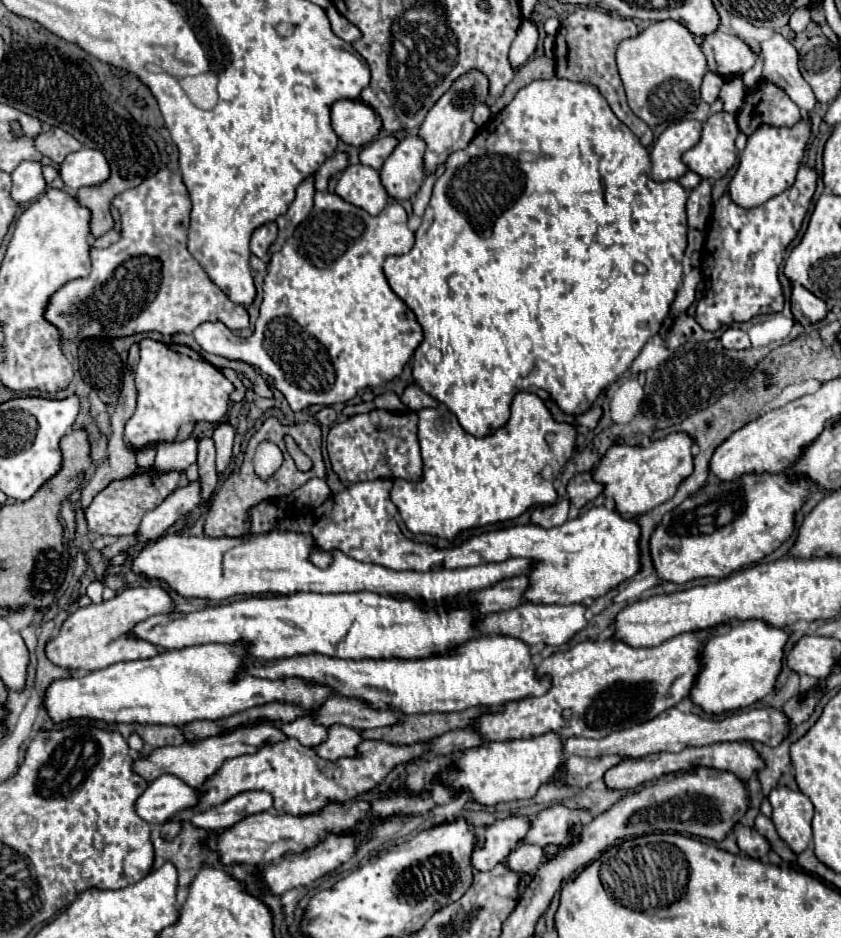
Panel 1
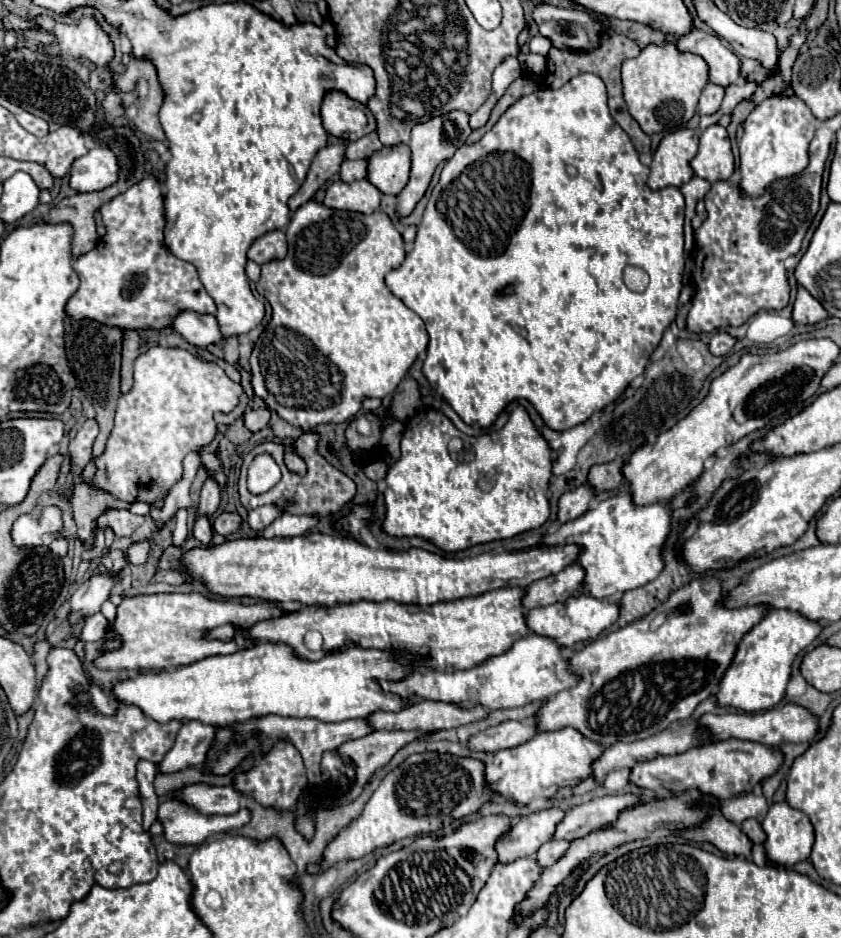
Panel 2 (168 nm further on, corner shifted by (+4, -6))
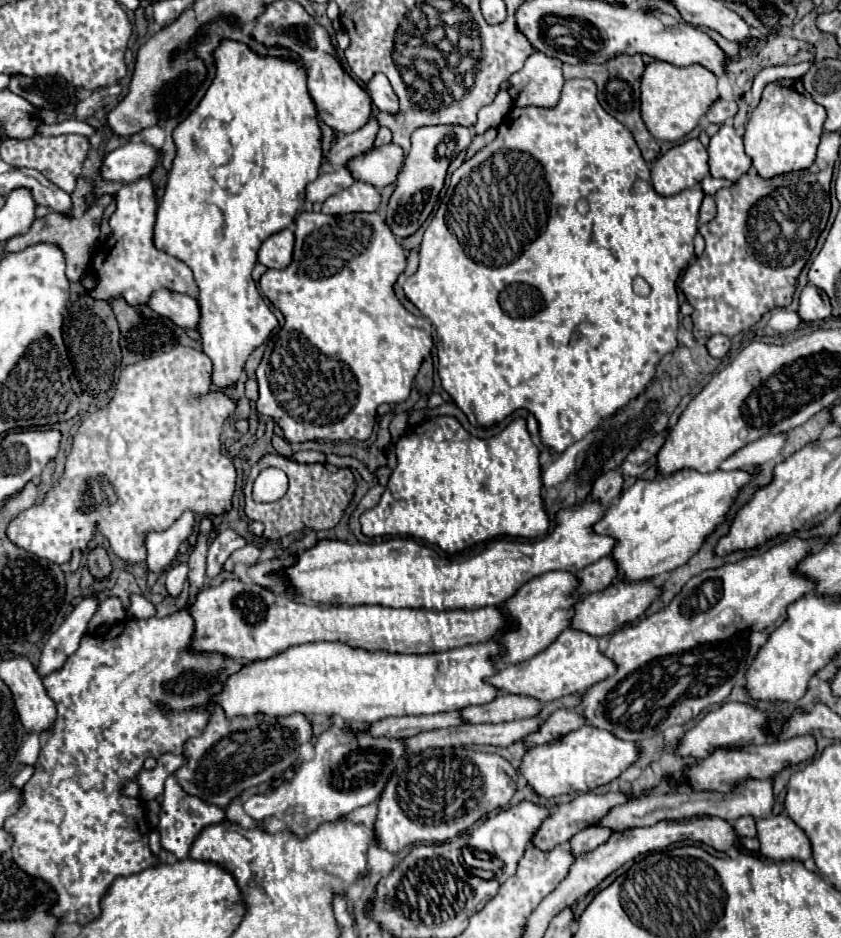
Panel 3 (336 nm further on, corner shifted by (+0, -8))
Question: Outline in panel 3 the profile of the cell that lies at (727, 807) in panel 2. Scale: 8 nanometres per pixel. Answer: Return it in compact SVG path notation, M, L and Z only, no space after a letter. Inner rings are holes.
M746 779L744 783L736 785L730 793L718 793L718 791L692 791L692 789L682 789L676 793L652 793L644 795L640 799L628 801L626 805L614 807L602 821L600 825L612 827L614 831L624 831L630 827L646 827L646 825L656 825L662 819L688 819L696 815L712 815L720 817L728 823L734 823L736 819L750 815L754 819L760 817L770 817L774 807L774 791L772 791L772 779Z

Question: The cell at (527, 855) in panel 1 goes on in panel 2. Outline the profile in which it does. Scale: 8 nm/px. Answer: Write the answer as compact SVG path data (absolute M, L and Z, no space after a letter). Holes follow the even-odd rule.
M548 841L548 843L544 843L536 853L538 865L542 869L550 867L558 857L562 857L562 853L568 849L568 845L570 845L570 841Z

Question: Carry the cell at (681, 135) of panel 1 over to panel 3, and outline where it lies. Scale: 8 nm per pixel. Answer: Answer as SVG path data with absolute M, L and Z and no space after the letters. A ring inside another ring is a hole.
M688 139L660 155L652 165L652 185L658 195L676 195L698 185L708 173L708 153L698 139Z

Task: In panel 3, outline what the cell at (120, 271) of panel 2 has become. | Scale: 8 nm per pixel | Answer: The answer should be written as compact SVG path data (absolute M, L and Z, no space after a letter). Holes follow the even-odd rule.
M142 177L132 183L124 183L120 191L116 193L116 211L110 217L112 235L98 251L98 257L92 259L92 273L96 271L96 289L90 291L94 299L112 299L112 297L124 297L130 305L142 305L148 303L148 297L152 291L166 287L178 293L186 293L190 297L198 297L198 287L194 283L192 271L178 259L170 257L168 253L162 253L154 247L152 235L154 235L154 221L156 221L156 195L152 181L148 177Z

